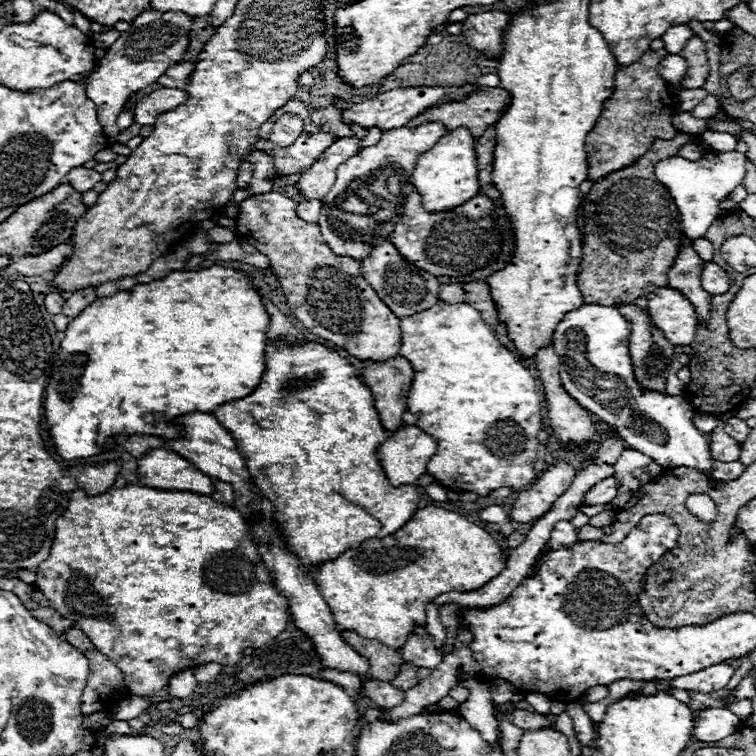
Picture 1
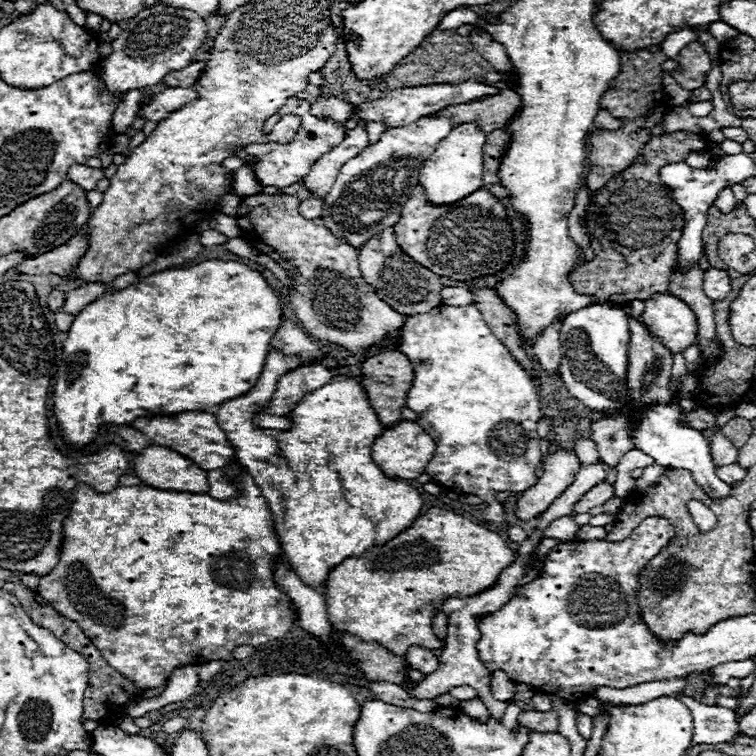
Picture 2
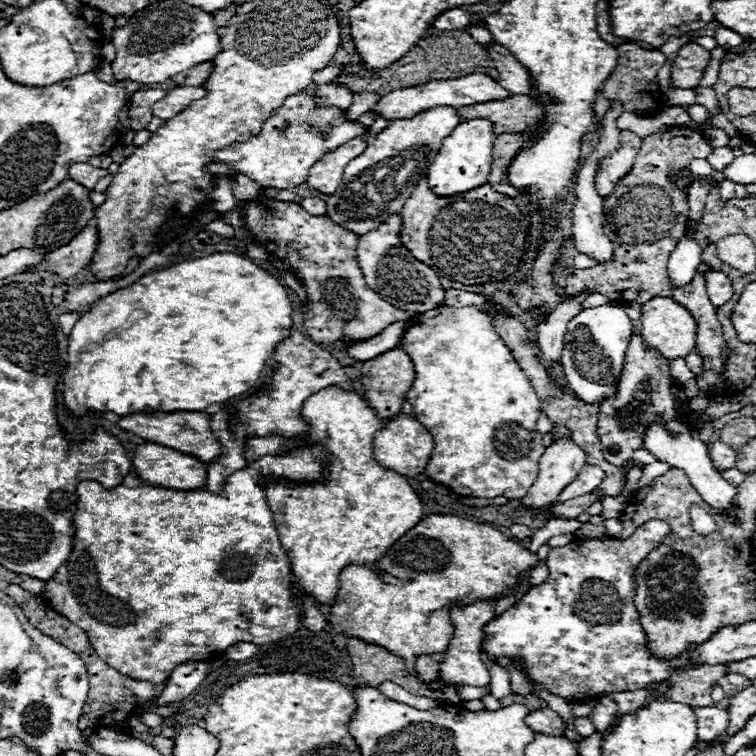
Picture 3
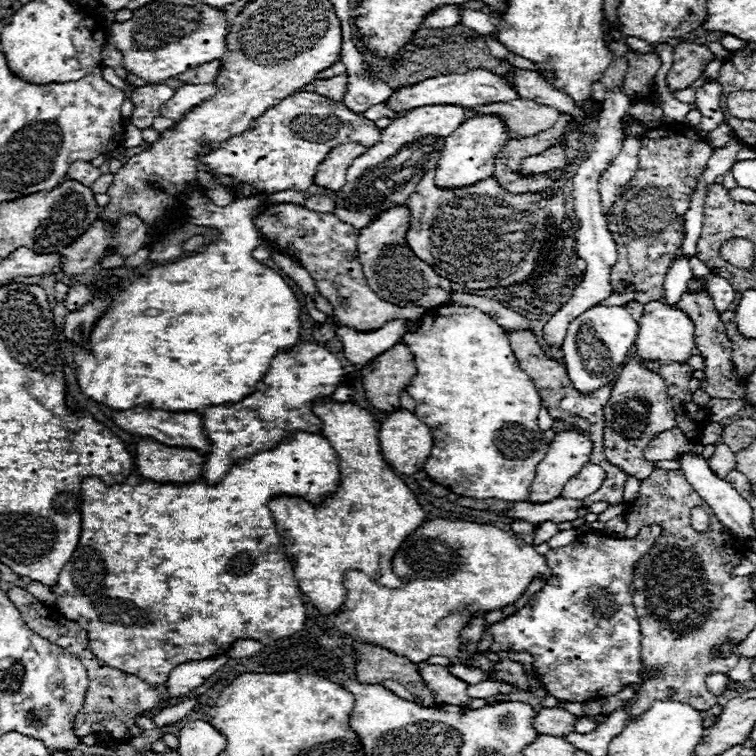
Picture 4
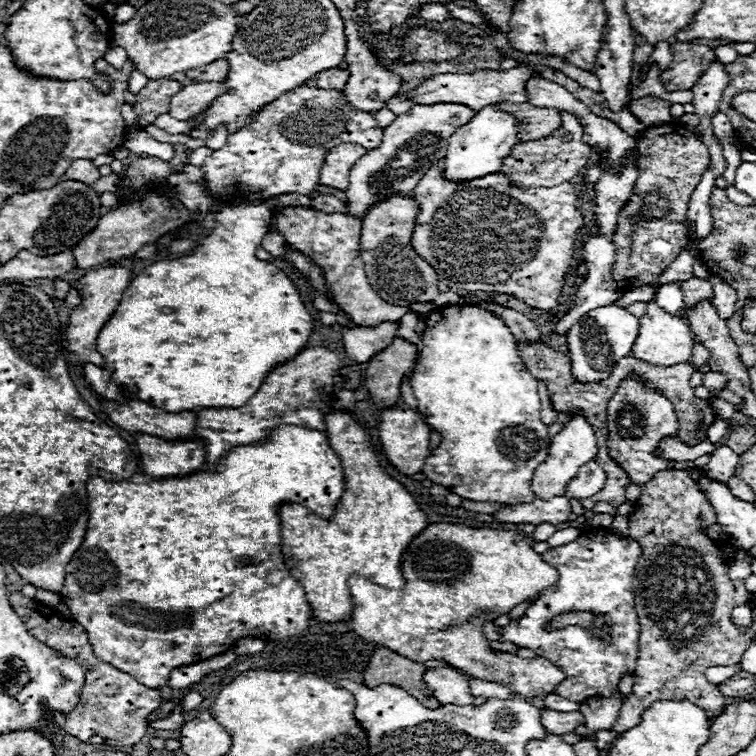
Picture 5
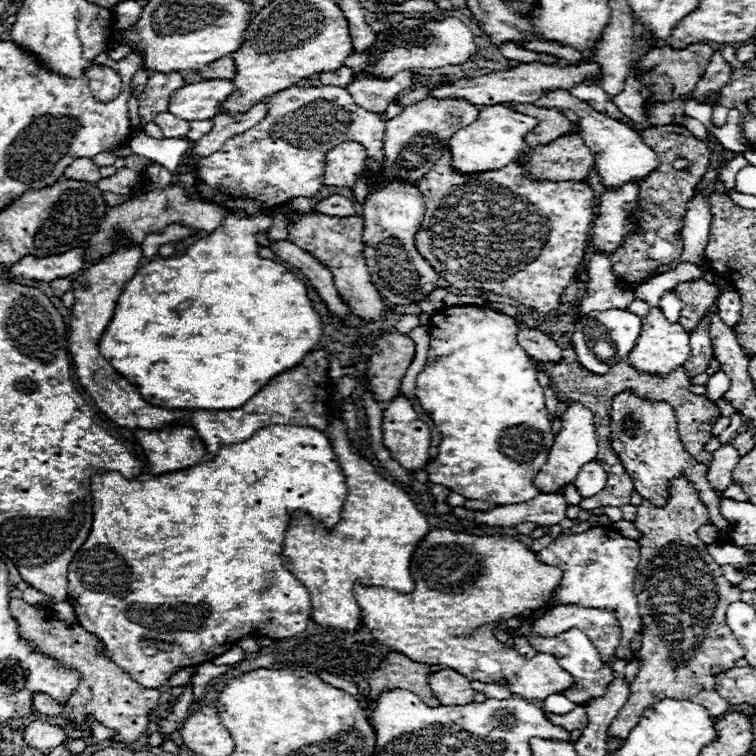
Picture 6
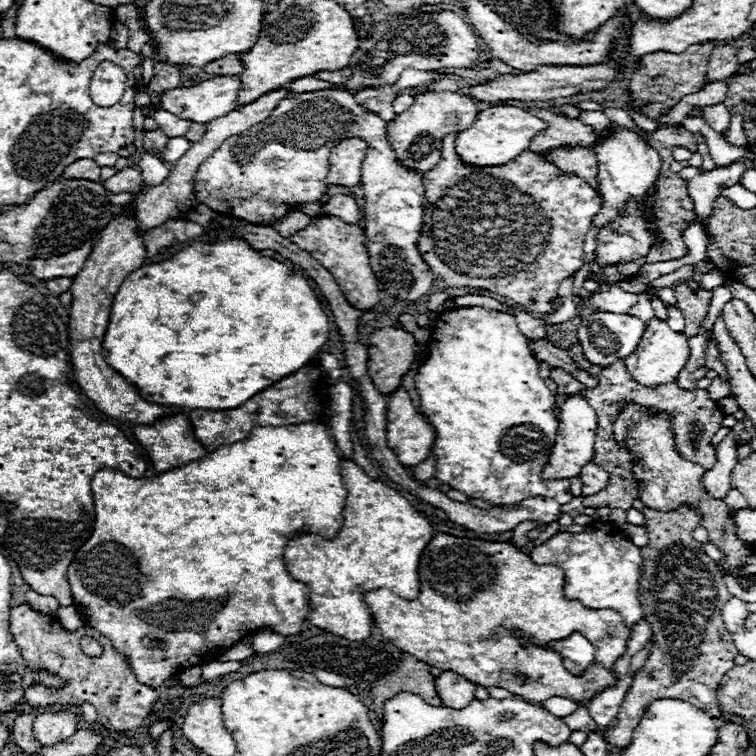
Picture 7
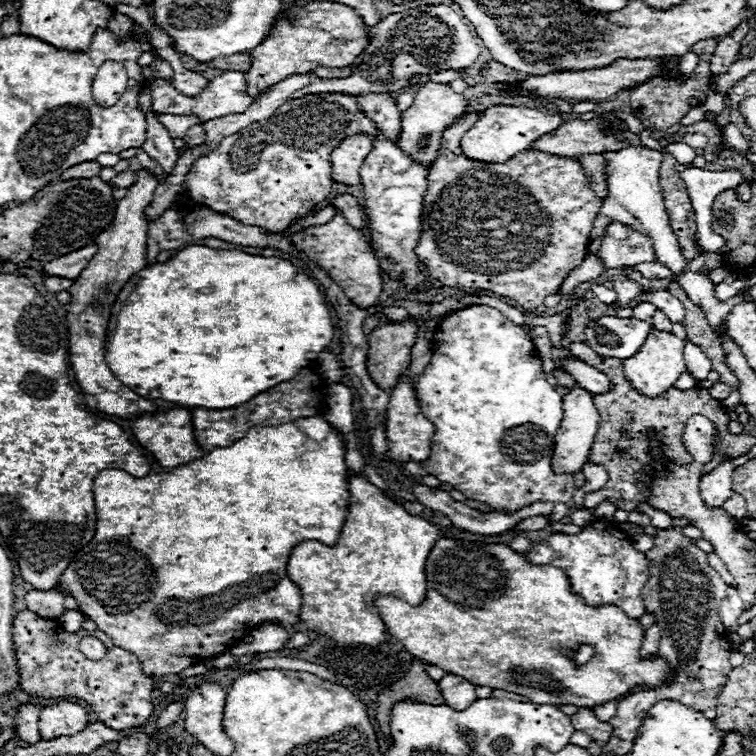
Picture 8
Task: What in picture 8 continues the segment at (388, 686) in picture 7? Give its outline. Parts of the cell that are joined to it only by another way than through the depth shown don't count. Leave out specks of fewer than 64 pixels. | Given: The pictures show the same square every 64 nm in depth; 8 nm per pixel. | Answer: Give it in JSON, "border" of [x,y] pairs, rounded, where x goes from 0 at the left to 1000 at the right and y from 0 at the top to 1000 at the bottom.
{"border":[[[548,876],[542,889],[526,899],[524,905],[519,905],[519,910],[508,913],[500,921],[500,934],[497,934],[497,952],[503,966],[511,974],[511,981],[519,981],[519,971],[516,971],[516,944],[519,944],[519,934],[534,923],[545,923],[561,931],[571,931],[571,934],[585,934],[587,931],[587,921],[582,915],[582,907],[561,889],[556,876]]]}

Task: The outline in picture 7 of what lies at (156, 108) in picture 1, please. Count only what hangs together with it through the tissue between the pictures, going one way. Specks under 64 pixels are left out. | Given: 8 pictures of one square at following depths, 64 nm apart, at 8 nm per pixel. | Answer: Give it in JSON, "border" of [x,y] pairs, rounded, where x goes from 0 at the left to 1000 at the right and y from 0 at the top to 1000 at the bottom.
{"border":[[[283,101],[278,106],[265,108],[257,116],[230,116],[212,127],[212,146],[228,148],[235,156],[254,159],[254,161],[278,161],[291,153],[299,153],[302,148],[317,146],[315,138],[315,119],[317,119],[317,101]]]}

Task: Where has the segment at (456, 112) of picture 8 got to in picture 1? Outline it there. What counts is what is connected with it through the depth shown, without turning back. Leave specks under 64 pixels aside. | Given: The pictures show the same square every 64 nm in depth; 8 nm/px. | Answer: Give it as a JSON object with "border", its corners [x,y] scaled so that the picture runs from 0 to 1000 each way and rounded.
{"border":[[[582,161],[511,172],[500,190],[479,196],[444,225],[444,241],[426,265],[426,280],[421,288],[429,317],[444,336],[479,344],[497,323],[503,323],[503,317],[508,317],[508,312],[519,310],[537,259],[548,251],[542,235],[556,204],[566,201],[566,196],[571,196],[585,180],[590,180],[590,169]]]}

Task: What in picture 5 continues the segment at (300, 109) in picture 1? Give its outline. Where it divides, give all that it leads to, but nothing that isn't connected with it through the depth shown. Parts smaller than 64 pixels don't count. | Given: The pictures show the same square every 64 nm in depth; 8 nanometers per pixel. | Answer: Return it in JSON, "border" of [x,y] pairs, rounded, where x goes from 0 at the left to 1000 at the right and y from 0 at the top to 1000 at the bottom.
{"border":[[[392,114],[389,119],[368,127],[344,148],[341,159],[328,169],[307,177],[291,198],[283,198],[265,225],[272,235],[272,251],[280,262],[294,262],[299,270],[323,270],[323,267],[349,267],[373,257],[402,257],[407,259],[423,243],[423,222],[429,217],[431,201],[442,193],[442,188],[471,188],[484,198],[495,198],[505,190],[508,169],[497,161],[495,151],[479,148],[463,140],[455,122],[431,119],[431,116],[410,116]]]}

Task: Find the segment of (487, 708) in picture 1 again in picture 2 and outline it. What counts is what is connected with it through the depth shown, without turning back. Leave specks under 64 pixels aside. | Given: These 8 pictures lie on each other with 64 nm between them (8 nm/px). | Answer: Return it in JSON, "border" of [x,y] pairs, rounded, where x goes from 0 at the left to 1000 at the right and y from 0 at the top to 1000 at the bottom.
{"border":[[[635,923],[610,927],[608,937],[614,937],[614,942],[619,942],[622,947],[635,947],[635,952],[640,952],[640,947],[648,947],[646,939],[643,939],[643,934],[638,931]]]}

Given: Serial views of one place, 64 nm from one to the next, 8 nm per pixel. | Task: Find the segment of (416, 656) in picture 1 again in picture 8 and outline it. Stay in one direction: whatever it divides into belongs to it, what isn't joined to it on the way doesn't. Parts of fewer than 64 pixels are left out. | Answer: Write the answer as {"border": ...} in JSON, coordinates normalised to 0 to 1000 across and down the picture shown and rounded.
{"border":[[[590,892],[579,905],[582,905],[582,913],[587,915],[590,931],[595,937],[614,939],[630,926],[630,915],[627,915],[630,907],[624,902],[619,902],[619,899],[614,899],[614,897],[608,897],[608,894]]]}

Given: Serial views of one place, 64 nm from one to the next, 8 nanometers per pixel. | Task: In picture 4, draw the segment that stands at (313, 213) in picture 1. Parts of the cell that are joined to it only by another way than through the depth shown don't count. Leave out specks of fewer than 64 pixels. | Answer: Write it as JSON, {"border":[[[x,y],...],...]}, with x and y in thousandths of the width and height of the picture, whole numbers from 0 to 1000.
{"border":[[[413,259],[405,265],[402,270],[407,278],[415,278],[415,280],[442,280],[444,278],[444,270],[439,262],[431,262],[431,259]]]}

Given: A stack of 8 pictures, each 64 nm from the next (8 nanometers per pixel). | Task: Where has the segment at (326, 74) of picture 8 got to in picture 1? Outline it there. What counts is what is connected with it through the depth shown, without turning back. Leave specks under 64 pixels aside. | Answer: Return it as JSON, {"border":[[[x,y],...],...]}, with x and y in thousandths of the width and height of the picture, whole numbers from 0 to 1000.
{"border":[[[421,143],[421,146],[413,146],[410,148],[410,156],[415,159],[415,164],[423,164],[426,169],[434,169],[434,175],[444,177],[447,183],[455,183],[455,180],[466,180],[468,175],[463,172],[460,164],[452,161],[452,146],[447,143]]]}

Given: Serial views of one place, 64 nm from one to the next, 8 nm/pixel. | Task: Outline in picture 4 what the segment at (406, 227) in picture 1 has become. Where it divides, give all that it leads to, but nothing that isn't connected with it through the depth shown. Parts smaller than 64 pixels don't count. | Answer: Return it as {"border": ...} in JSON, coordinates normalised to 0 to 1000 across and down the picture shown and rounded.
{"border":[[[566,225],[550,246],[550,251],[545,254],[545,259],[537,265],[537,270],[545,278],[540,323],[545,333],[556,339],[556,344],[561,344],[579,360],[579,365],[595,373],[606,373],[619,384],[669,381],[698,370],[709,370],[709,357],[720,354],[720,325],[730,325],[728,312],[735,312],[738,307],[751,310],[759,299],[759,291],[751,286],[749,259],[743,251],[733,251],[730,259],[722,259],[717,254],[677,257],[667,251],[651,233],[646,238],[635,238],[614,249],[579,249],[574,243],[574,233],[577,225]]]}

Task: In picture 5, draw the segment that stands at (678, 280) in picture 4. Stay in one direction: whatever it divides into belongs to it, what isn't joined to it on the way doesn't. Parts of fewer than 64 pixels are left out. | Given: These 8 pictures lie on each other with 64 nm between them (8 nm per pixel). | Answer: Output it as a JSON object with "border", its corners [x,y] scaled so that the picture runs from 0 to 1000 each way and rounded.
{"border":[[[884,376],[876,378],[868,389],[868,402],[873,402],[873,407],[878,407],[884,415],[894,415],[902,407],[902,386],[899,386],[899,376]]]}

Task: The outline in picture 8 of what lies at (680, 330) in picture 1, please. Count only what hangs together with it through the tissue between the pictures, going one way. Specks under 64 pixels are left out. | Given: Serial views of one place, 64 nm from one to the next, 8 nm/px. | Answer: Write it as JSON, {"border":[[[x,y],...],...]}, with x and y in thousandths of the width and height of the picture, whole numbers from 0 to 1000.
{"border":[[[862,434],[857,450],[852,452],[852,460],[847,460],[847,466],[841,466],[841,471],[825,476],[823,487],[825,487],[825,500],[833,505],[836,513],[841,513],[847,521],[852,521],[857,526],[870,526],[873,521],[886,516],[892,511],[892,505],[899,500],[899,495],[907,489],[905,452],[899,447],[894,447],[892,442]]]}

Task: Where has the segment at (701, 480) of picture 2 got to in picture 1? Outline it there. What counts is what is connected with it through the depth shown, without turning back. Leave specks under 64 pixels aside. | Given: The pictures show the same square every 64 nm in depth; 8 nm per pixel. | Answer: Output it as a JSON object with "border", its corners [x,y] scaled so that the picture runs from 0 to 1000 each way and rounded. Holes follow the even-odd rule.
{"border":[[[772,402],[751,413],[733,437],[733,460],[741,466],[741,503],[746,516],[778,545],[810,561],[836,595],[860,603],[878,619],[910,616],[942,632],[942,603],[934,577],[915,561],[915,534],[905,524],[849,519],[836,495],[831,466],[833,434],[812,405]],[[802,540],[802,548],[794,542]]]}

